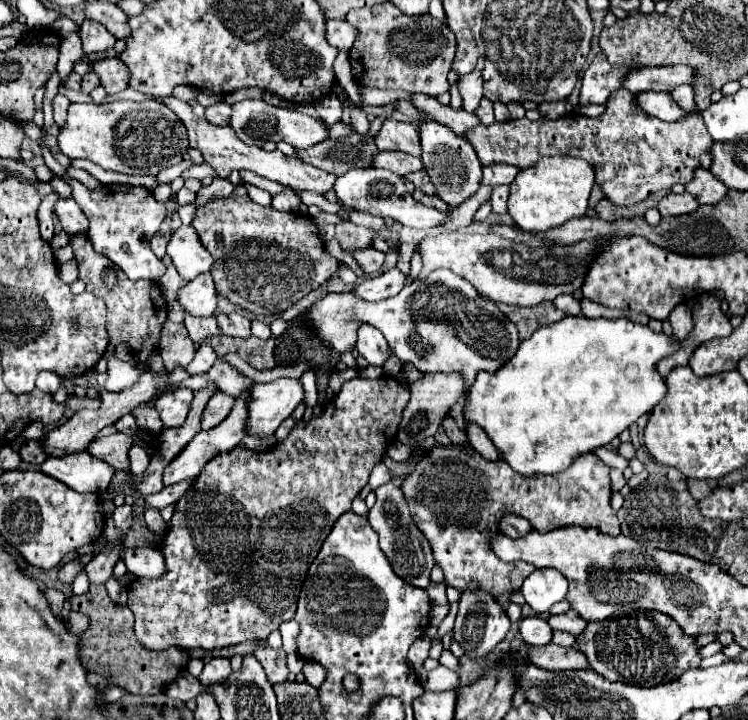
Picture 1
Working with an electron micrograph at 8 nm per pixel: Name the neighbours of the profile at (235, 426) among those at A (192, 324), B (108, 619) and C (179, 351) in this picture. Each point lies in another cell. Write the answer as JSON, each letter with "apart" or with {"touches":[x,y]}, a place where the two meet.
{"A":"apart","B":"apart","C":"apart"}

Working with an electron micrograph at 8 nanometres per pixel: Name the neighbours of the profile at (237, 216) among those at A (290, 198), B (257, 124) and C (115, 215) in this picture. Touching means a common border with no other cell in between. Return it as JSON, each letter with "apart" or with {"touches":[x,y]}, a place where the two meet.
{"A":{"touches":[283,211]},"B":"apart","C":"apart"}

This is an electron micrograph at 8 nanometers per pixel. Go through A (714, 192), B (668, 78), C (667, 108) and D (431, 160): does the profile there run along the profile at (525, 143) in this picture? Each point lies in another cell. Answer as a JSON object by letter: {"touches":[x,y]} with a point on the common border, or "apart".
{"A":{"touches":[694,173]},"B":{"touches":[628,90]},"C":{"touches":[652,115]},"D":{"touches":[474,150]}}

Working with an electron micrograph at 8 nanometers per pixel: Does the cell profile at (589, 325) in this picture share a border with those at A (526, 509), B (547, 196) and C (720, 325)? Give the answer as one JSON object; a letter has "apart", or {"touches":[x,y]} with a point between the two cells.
{"A":{"touches":[541,473]},"B":"apart","C":{"touches":[663,358]}}

